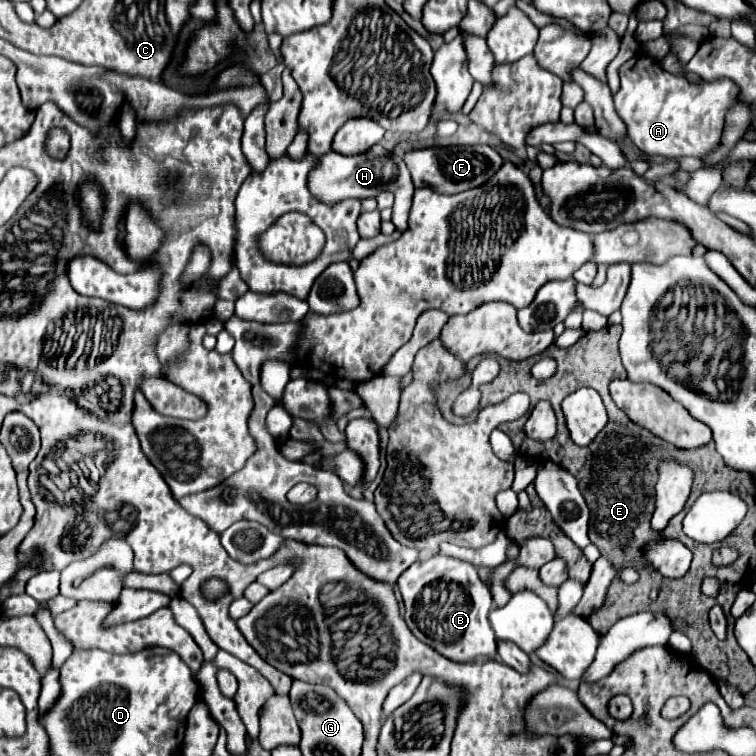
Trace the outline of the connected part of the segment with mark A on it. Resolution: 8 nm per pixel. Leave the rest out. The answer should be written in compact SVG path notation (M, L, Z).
M638 53L630 61L626 61L618 69L618 75L620 75L620 91L614 95L614 107L620 113L622 121L626 123L630 139L648 155L662 155L662 157L686 157L686 155L702 157L706 155L720 143L726 111L734 103L738 103L738 87L730 79L718 79L712 83L702 81L700 85L692 85L684 77L664 71L654 61L654 57L646 53Z

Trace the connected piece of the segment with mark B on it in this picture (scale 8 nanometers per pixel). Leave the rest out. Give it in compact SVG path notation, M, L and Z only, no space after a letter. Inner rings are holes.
M432 555L428 559L414 561L398 579L398 587L406 605L406 625L410 631L426 645L436 649L438 653L446 655L458 663L470 663L478 657L494 657L496 655L496 635L490 627L488 613L492 607L492 593L490 587L480 581L478 571L472 563L448 557L448 555Z

